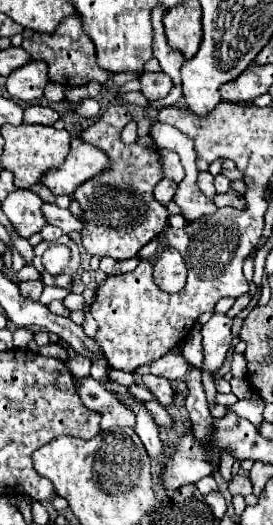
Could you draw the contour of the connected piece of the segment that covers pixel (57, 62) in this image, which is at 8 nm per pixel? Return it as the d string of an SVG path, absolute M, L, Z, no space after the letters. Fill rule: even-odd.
M71 16L69 20L63 20L63 24L57 26L57 32L53 34L41 34L35 32L31 38L23 40L23 48L31 54L33 60L43 60L49 66L49 80L63 86L83 86L89 82L105 84L109 80L107 72L101 72L95 64L93 56L93 42L85 32L81 32L81 18Z

